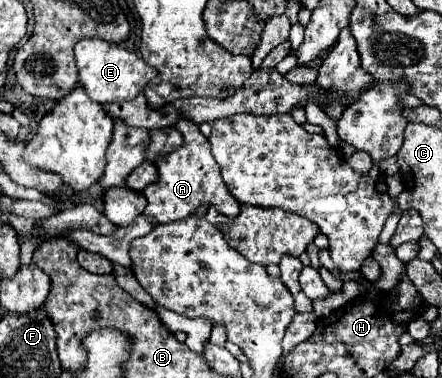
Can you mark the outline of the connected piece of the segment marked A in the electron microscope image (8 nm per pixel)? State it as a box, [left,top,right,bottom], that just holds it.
[143,117,239,223]

